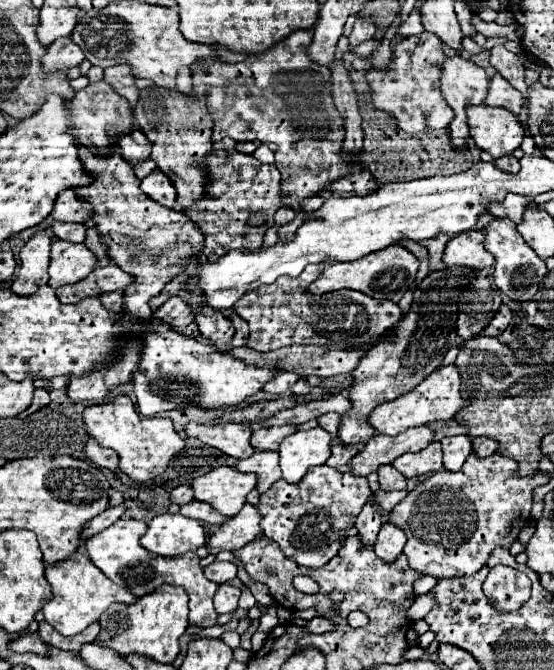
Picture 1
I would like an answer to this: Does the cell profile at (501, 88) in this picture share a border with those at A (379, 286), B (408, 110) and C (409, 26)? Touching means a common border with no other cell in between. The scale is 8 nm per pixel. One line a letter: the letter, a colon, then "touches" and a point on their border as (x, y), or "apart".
A: apart
B: apart
C: apart

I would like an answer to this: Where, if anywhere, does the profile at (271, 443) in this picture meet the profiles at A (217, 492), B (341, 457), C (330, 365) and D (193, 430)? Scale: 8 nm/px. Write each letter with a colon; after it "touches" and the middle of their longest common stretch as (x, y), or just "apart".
A: apart
B: apart
C: apart
D: touches (250, 439)

